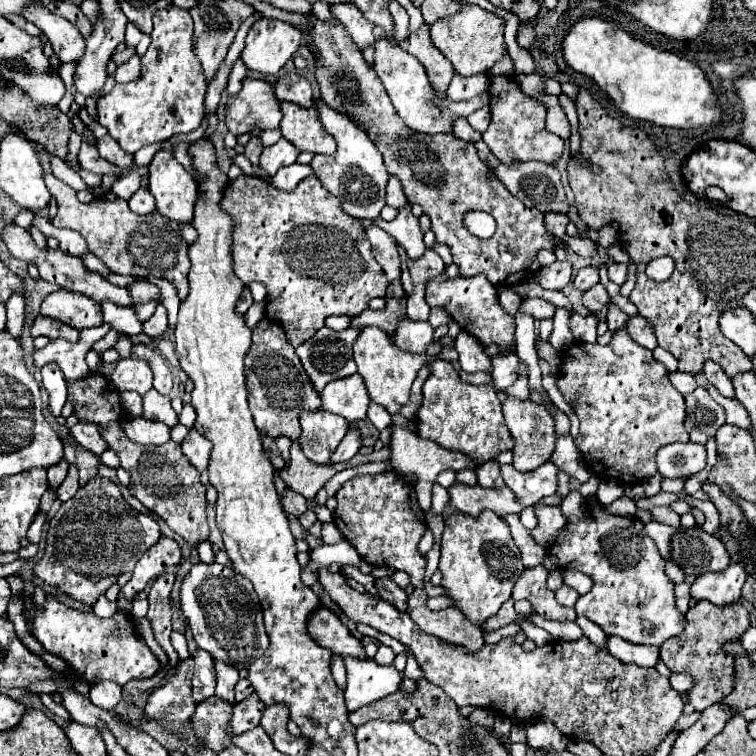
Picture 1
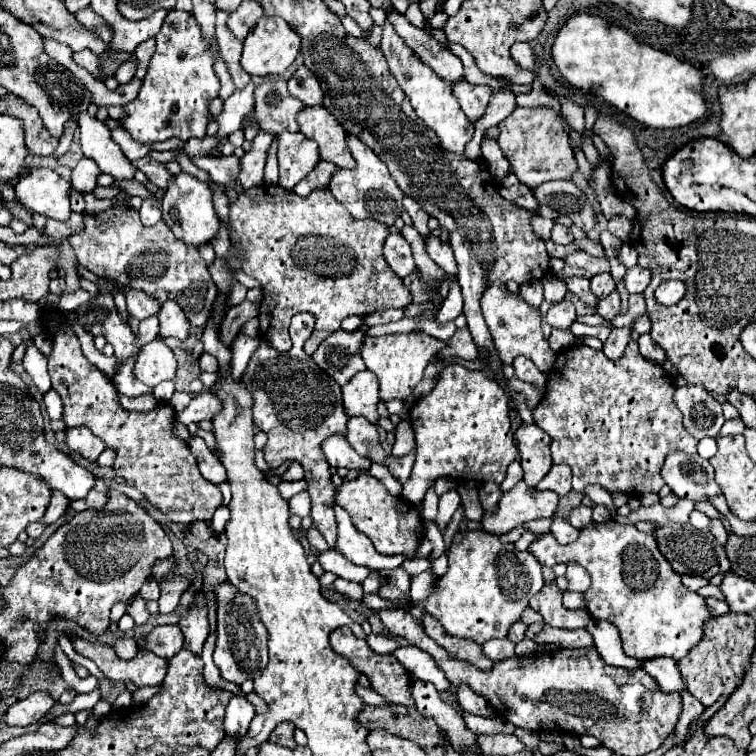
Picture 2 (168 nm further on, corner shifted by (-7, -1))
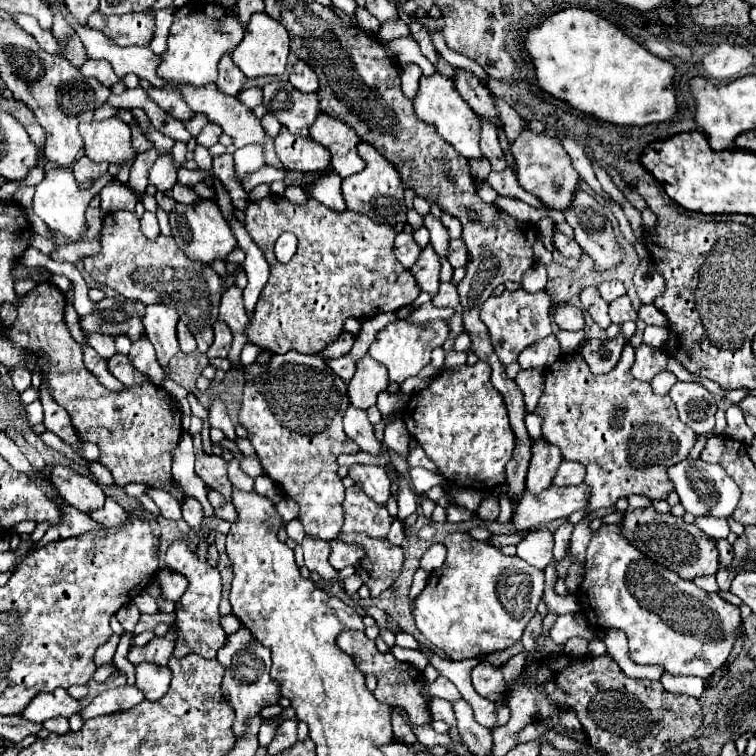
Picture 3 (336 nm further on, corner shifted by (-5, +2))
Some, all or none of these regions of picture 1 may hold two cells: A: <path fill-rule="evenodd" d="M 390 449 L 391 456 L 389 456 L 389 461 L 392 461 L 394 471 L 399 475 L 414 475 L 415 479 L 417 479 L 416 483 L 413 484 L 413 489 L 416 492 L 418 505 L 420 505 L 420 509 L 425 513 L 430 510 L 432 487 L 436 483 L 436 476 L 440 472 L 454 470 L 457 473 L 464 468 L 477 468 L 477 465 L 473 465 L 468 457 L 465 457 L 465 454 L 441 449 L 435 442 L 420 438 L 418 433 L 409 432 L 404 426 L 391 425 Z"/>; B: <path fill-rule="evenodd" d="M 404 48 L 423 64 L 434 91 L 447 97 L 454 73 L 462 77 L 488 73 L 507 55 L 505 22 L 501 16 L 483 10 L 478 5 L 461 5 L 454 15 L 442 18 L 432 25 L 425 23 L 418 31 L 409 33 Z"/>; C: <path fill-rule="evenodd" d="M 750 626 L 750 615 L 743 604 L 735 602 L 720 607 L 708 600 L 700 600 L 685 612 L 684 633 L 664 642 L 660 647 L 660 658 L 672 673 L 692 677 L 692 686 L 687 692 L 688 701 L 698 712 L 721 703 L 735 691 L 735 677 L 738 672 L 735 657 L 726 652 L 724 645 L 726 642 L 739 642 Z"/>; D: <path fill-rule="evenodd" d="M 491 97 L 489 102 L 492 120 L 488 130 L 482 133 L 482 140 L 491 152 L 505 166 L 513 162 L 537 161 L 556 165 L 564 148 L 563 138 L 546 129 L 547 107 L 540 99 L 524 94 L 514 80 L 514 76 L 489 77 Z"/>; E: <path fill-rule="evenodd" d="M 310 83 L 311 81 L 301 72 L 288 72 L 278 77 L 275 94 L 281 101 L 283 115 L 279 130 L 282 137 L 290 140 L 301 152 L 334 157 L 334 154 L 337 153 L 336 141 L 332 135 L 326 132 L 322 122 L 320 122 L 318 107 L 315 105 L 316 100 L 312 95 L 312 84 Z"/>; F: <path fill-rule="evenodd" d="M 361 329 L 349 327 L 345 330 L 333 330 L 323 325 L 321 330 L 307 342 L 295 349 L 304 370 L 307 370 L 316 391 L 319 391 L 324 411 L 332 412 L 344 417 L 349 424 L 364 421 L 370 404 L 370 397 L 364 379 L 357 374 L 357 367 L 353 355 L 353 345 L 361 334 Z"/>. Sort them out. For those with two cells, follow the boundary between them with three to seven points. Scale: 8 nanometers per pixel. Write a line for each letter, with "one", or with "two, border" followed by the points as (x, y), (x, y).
A: one
B: two, border (431, 25), (428, 31), (431, 42), (450, 62), (455, 72)
C: one
D: one
E: two, border (281, 102), (291, 101), (304, 107), (314, 105)
F: two, border (356, 373), (332, 380), (319, 391)

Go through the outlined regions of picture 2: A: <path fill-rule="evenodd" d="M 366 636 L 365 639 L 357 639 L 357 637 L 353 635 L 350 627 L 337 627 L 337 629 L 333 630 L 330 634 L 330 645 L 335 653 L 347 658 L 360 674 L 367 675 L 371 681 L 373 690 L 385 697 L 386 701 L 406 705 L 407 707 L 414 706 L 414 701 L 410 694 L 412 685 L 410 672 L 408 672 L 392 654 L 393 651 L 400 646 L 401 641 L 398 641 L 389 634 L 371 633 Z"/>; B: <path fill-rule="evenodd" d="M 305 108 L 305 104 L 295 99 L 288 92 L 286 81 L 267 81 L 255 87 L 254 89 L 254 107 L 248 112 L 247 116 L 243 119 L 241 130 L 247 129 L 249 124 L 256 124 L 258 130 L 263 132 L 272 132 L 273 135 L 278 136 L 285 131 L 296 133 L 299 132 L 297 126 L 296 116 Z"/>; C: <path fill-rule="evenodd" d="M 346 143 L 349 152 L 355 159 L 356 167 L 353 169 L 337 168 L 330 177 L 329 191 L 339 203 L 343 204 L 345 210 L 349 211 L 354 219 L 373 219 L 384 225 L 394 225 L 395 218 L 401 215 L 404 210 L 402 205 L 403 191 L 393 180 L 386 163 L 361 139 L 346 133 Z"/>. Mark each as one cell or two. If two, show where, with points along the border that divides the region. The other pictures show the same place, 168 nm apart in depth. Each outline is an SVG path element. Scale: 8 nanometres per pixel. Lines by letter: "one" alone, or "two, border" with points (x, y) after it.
A: two, border (363, 640), (375, 651), (391, 654)
B: one
C: one

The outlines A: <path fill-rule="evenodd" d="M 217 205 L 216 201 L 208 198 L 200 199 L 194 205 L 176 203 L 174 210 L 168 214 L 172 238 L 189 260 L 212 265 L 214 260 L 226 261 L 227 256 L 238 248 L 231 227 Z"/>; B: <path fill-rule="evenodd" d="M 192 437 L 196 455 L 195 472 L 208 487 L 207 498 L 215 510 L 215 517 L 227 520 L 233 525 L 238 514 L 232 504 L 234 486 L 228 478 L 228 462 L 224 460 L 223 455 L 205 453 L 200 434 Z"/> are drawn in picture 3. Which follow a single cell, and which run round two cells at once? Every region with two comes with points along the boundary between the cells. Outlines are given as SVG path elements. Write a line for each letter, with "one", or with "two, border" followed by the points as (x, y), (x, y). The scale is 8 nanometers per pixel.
A: one
B: two, border (208, 489), (216, 489), (231, 501)

